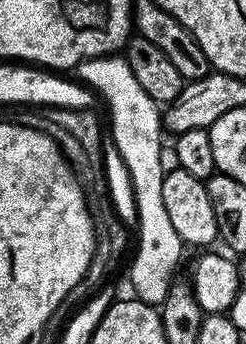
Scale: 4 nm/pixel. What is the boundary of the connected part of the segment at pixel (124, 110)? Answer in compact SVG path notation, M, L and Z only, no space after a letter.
M90 57L80 62L74 73L85 86L91 87L100 97L104 96L108 104L108 113L112 116L112 141L128 168L132 193L136 196L136 217L140 220L140 242L136 245L136 258L132 261L132 289L136 292L133 294L148 305L159 307L164 304L168 286L174 277L172 271L180 261L182 242L162 204L162 179L166 164L160 154L162 125L158 113L152 110L155 108L150 95L142 92L141 85L132 80L123 60Z

